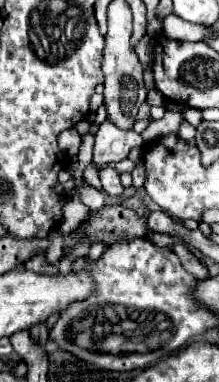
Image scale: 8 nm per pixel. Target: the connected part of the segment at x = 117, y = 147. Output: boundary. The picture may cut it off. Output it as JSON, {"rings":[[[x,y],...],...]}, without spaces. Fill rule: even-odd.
{"rings":[[[104,122],[98,126],[96,132],[96,144],[94,144],[94,156],[92,162],[96,168],[102,168],[110,162],[120,162],[128,158],[128,152],[134,146],[140,146],[144,140],[136,132],[124,132],[118,126],[112,126],[112,122]]]}

